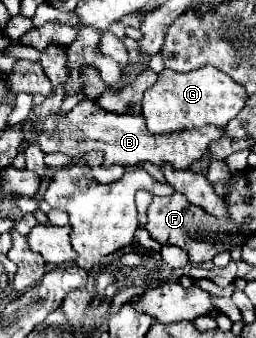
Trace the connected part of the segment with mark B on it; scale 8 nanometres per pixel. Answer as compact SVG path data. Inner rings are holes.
M80 101L72 111L58 115L52 113L48 119L38 121L32 117L32 121L24 127L24 139L28 143L36 143L44 153L64 153L66 157L84 157L88 151L98 149L104 151L104 167L110 167L114 163L118 165L138 165L138 163L172 163L174 169L190 169L190 165L202 161L208 157L210 143L220 139L224 129L206 125L200 129L188 129L178 133L164 133L154 135L146 129L142 115L118 115L104 111L96 101ZM40 129L40 135L34 135L32 131Z

